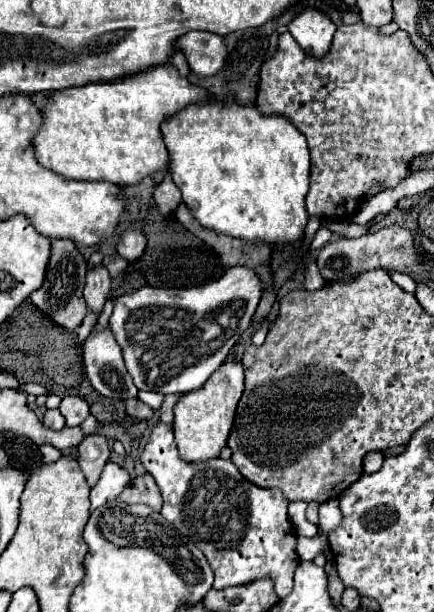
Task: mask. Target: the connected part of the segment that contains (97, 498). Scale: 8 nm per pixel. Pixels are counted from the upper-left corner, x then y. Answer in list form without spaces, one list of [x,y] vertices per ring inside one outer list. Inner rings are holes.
[[[107,463],[101,473],[101,479],[91,489],[91,511],[97,509],[99,505],[107,503],[109,499],[117,497],[129,485],[129,481],[131,481],[131,477],[121,465]]]

